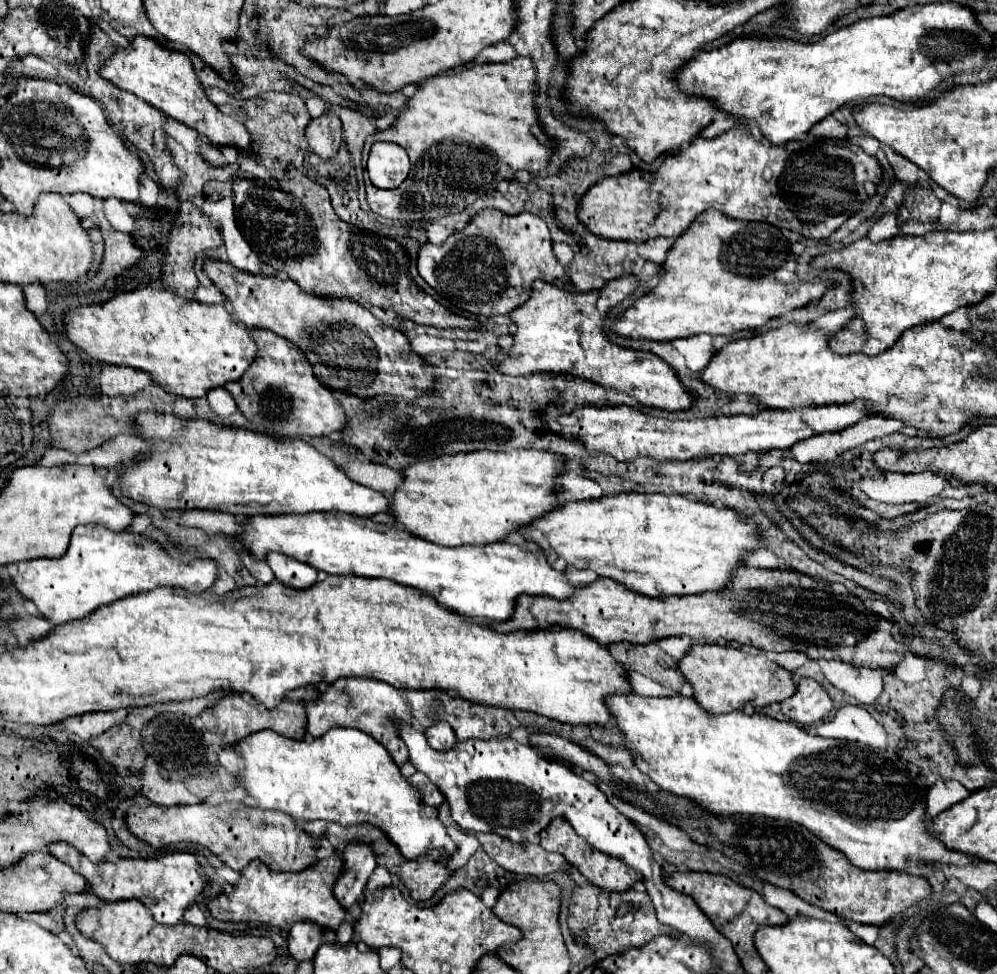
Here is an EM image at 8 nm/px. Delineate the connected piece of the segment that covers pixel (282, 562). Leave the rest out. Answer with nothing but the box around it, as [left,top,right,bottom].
[267,552,317,588]

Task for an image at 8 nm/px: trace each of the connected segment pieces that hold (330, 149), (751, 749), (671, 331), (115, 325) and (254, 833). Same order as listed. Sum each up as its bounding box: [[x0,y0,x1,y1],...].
[[305,112,343,160],[607,692,979,872],[611,208,831,340],[63,288,255,398],[125,802,315,872]]

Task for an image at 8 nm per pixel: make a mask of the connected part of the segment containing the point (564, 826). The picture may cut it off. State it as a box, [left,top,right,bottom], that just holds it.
[539,818,641,892]

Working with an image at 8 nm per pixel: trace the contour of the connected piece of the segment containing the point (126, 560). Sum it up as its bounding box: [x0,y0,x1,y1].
[13,524,217,624]

